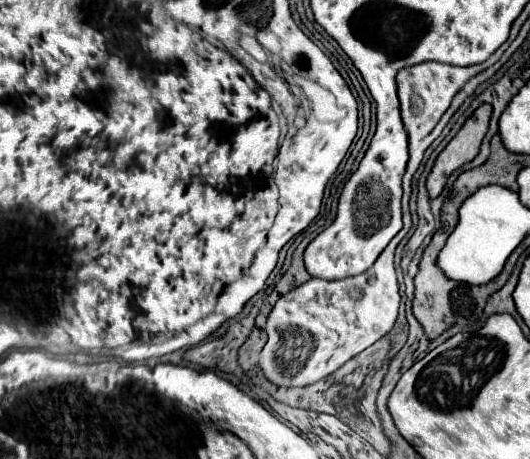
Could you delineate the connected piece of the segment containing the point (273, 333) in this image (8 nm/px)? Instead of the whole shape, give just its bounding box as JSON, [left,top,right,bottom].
[260,206,412,388]

